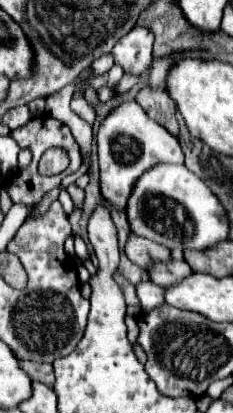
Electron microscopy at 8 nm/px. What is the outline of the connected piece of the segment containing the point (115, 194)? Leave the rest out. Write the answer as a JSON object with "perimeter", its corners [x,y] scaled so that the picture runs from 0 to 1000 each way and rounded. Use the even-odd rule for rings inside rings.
{"perimeter":[[[532,247],[489,262],[421,315],[421,387],[429,387],[429,470],[506,513],[532,513],[549,470],[584,450],[601,421],[652,402],[704,397],[790,397],[790,368],[755,329],[721,324],[704,305],[652,295],[584,247]]]}

